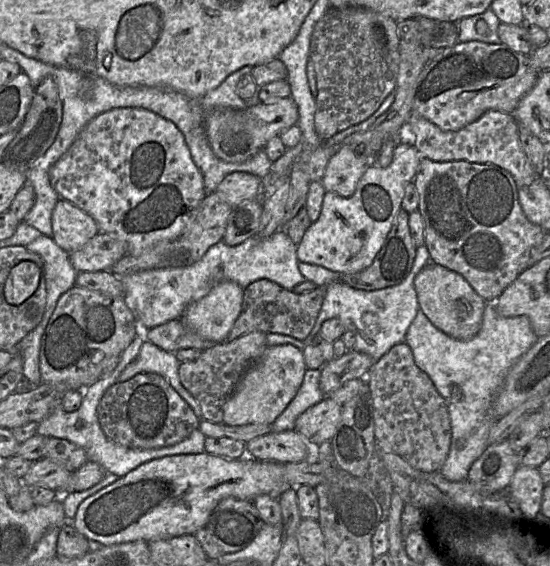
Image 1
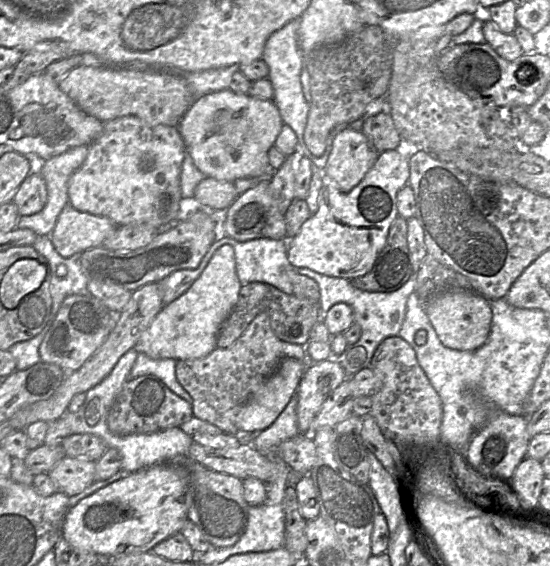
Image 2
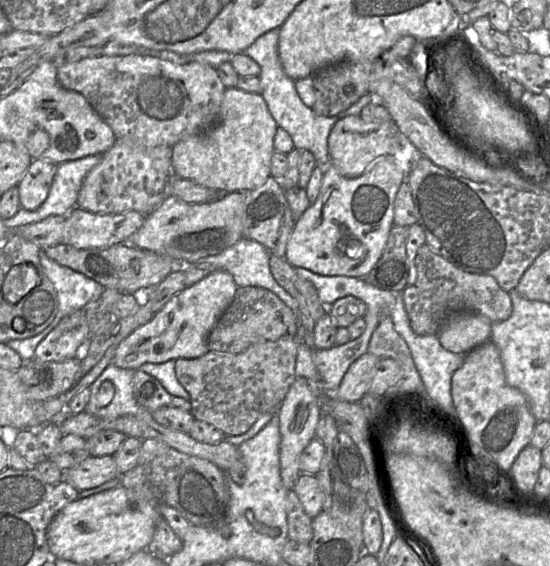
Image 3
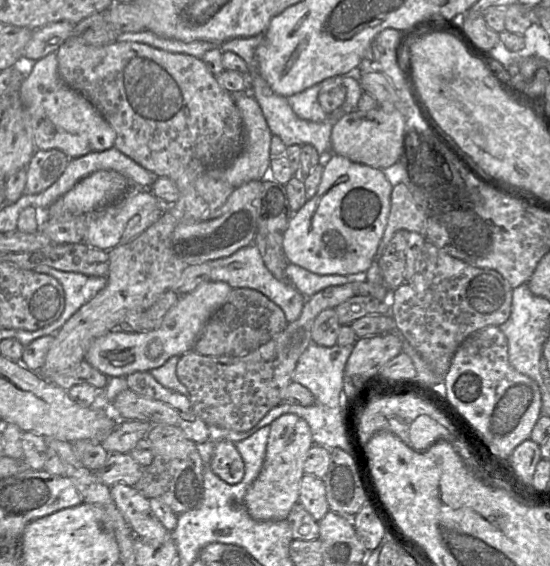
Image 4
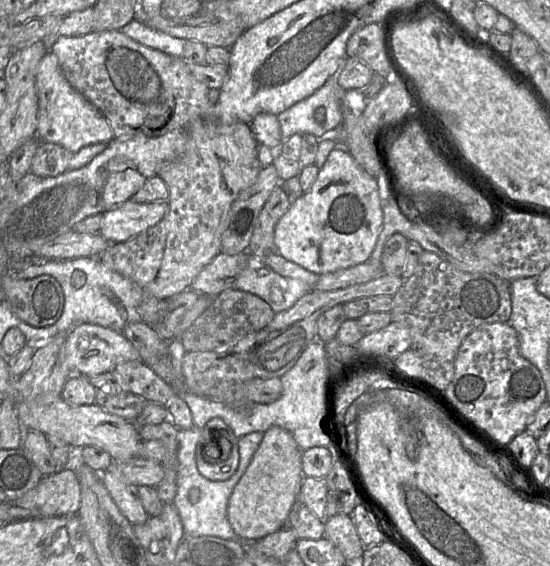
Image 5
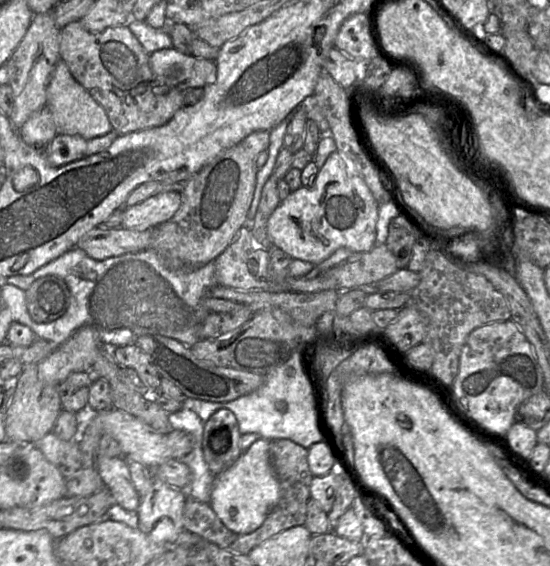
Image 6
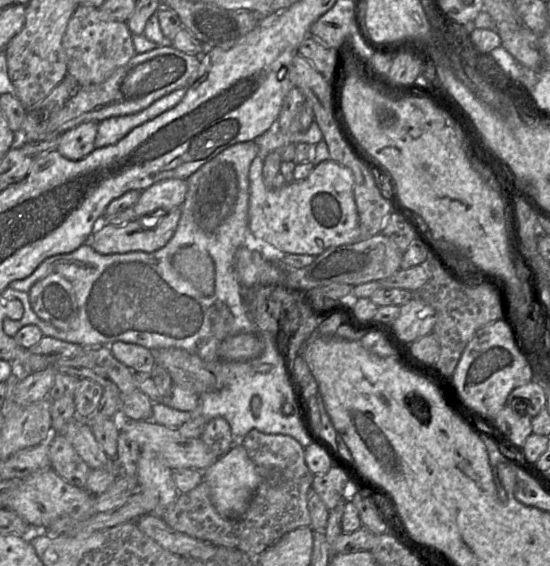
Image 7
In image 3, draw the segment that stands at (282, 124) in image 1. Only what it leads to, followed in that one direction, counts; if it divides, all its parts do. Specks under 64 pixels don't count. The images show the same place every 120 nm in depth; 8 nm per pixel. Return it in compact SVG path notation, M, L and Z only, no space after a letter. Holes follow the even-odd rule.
M226 88L217 122L204 132L185 136L172 147L173 173L215 192L250 192L271 176L277 129L259 93Z

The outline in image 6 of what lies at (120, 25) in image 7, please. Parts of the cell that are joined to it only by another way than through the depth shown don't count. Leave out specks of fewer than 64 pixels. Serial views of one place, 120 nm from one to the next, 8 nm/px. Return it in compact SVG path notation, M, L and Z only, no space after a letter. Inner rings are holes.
M79 20L69 23L60 31L60 59L73 78L103 108L118 136L162 126L185 106L185 90L153 83L149 53L127 25L92 33Z

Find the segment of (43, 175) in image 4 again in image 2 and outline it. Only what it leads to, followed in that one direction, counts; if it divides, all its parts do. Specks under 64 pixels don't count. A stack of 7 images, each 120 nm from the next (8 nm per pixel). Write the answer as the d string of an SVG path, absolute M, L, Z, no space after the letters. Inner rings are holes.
M35 166L16 190L13 202L20 216L28 216L41 211L47 202L46 183Z

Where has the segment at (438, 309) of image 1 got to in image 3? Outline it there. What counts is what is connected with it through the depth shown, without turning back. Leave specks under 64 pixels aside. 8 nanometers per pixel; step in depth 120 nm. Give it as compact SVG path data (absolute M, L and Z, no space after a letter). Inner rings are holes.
M473 312L450 314L443 323L438 338L441 346L455 354L467 354L490 340L492 322Z

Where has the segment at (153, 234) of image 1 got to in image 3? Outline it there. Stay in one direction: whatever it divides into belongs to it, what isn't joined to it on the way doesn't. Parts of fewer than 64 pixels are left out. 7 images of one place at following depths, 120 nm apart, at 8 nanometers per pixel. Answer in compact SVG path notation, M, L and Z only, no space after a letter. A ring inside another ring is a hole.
M116 139L114 145L102 154L100 162L85 176L78 193L76 207L95 214L136 211L149 215L165 199L165 186L173 174L172 147L142 147Z

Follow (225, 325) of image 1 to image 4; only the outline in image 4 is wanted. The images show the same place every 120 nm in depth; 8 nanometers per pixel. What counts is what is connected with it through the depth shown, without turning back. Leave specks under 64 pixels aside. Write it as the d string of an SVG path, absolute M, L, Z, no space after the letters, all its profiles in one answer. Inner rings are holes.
M222 281L203 283L191 293L181 295L158 328L141 333L126 333L118 328L112 330L91 344L84 360L107 377L127 377L161 367L172 356L182 356L194 349L206 323L232 290Z

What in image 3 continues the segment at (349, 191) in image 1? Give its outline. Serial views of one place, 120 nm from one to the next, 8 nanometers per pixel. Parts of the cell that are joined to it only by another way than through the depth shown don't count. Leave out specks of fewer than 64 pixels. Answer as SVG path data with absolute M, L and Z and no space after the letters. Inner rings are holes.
M347 116L340 119L331 129L328 137L328 153L331 163L345 178L357 178L369 165L380 159L392 159L399 149L402 133L393 120L366 122L360 116Z

